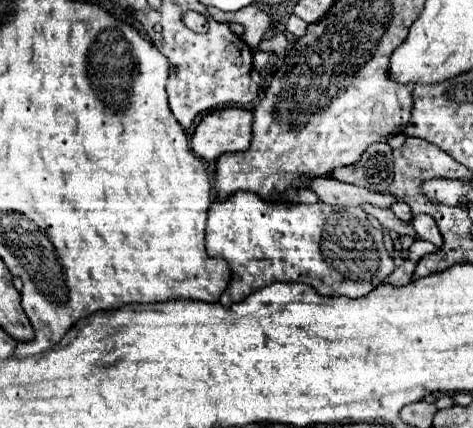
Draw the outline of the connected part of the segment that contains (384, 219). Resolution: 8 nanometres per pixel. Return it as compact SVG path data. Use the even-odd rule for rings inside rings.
M361 206L361 208L363 208L365 212L371 212L371 214L375 216L375 220L377 220L383 228L387 228L387 230L391 230L391 232L395 232L395 234L415 236L413 226L411 226L409 222L403 222L403 220L395 218L395 214L393 214L389 208L377 208L377 206Z

